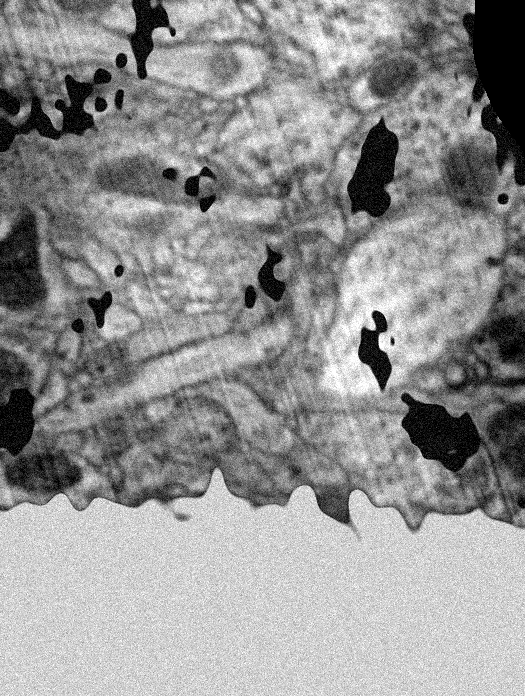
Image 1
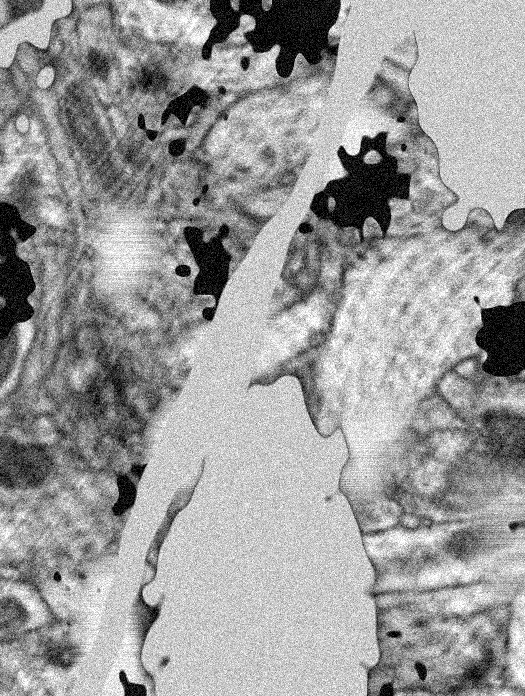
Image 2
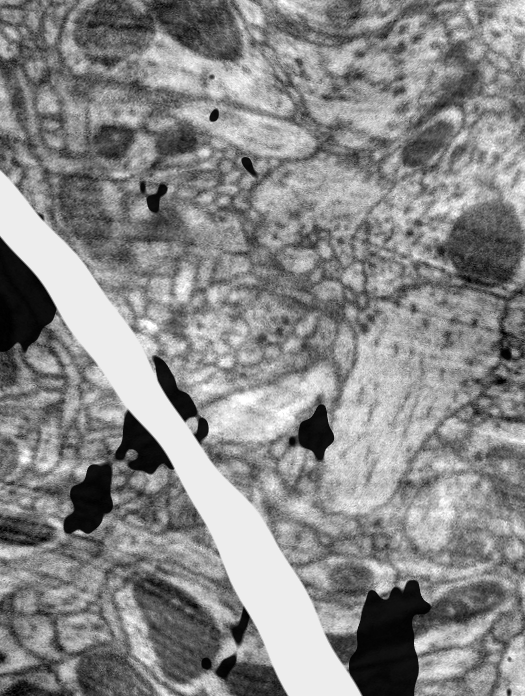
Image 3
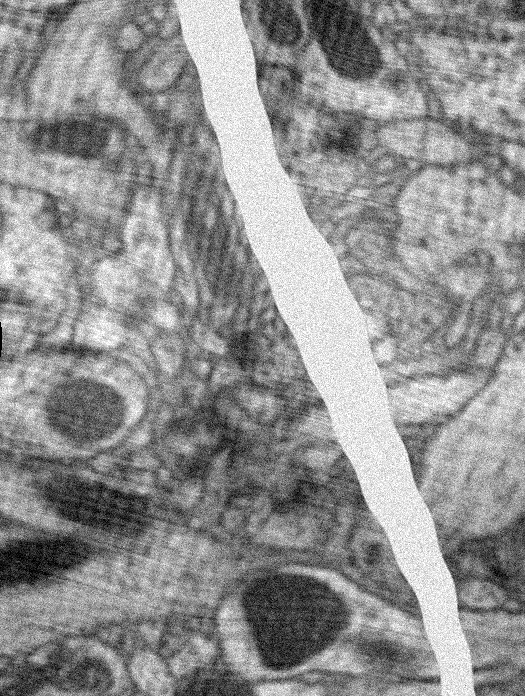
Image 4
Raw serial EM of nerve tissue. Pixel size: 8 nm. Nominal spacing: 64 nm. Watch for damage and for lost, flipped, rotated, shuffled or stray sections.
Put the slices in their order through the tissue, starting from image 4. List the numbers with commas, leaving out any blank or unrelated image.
4, 2, 3, 1

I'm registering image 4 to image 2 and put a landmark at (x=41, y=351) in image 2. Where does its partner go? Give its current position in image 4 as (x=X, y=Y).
(x=151, y=425)

